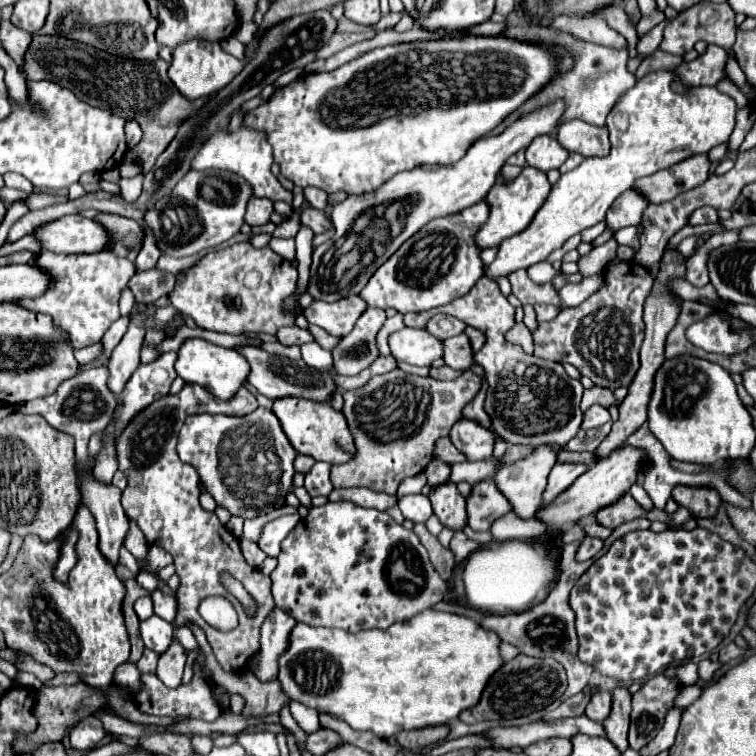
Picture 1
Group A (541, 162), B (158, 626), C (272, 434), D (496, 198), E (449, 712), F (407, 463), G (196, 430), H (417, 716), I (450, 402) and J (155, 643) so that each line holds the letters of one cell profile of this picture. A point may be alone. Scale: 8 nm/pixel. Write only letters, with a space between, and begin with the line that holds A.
A
B J
C G
D
E H
F I

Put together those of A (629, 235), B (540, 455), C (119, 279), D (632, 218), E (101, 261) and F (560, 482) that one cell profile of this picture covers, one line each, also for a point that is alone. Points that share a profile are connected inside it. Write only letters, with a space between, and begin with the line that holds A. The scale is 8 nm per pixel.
A
B
C E
D
F

